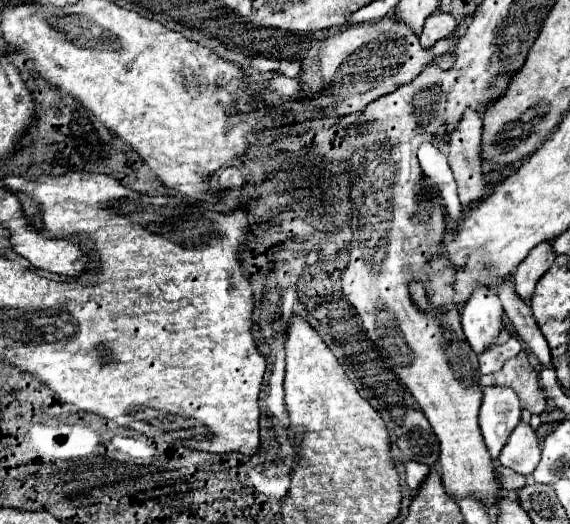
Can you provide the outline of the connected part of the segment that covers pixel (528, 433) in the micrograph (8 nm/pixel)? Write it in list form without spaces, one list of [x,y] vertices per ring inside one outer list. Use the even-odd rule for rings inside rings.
[[[520,422],[514,428],[498,456],[498,462],[522,476],[530,476],[536,470],[540,462],[540,444],[530,424]]]

